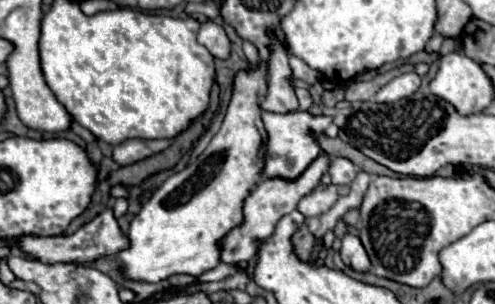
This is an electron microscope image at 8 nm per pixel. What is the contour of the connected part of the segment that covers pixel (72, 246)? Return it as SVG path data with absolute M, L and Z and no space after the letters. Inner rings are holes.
M106 208L104 212L100 212L90 224L84 224L80 230L76 230L70 236L20 236L16 240L18 250L22 250L24 254L44 262L44 264L84 264L84 262L96 262L98 258L104 256L114 256L118 252L122 252L124 248L130 246L128 234L122 232L120 224L116 222L114 214L110 208Z

